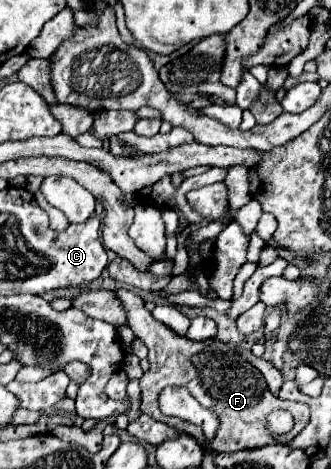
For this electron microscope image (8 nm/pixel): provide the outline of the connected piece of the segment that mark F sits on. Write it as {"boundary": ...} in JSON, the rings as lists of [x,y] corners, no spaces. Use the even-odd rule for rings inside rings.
{"boundary":[[[120,288],[120,290],[114,290],[114,294],[126,310],[126,324],[134,330],[134,334],[148,348],[150,370],[144,372],[144,376],[140,378],[142,412],[144,414],[152,416],[154,420],[166,422],[168,426],[172,426],[176,430],[182,430],[182,432],[194,436],[200,444],[206,444],[206,436],[198,426],[194,426],[192,422],[184,422],[180,418],[164,416],[158,408],[158,394],[162,392],[162,388],[168,384],[178,384],[178,386],[186,386],[188,392],[204,408],[212,408],[218,412],[220,428],[218,428],[214,440],[208,442],[208,446],[218,452],[236,452],[236,450],[258,448],[258,446],[266,446],[266,444],[286,444],[286,442],[290,442],[290,438],[294,438],[306,426],[306,422],[310,418],[310,408],[300,402],[284,402],[284,400],[276,398],[274,394],[270,394],[262,374],[258,370],[254,370],[254,366],[250,366],[246,362],[246,358],[238,356],[238,352],[232,346],[220,342],[218,338],[194,342],[184,336],[178,336],[174,330],[170,330],[168,326],[164,326],[150,314],[144,306],[144,300],[140,296],[136,296],[134,292]],[[274,410],[288,410],[292,414],[294,426],[288,434],[274,434],[268,430],[266,418]]]}

